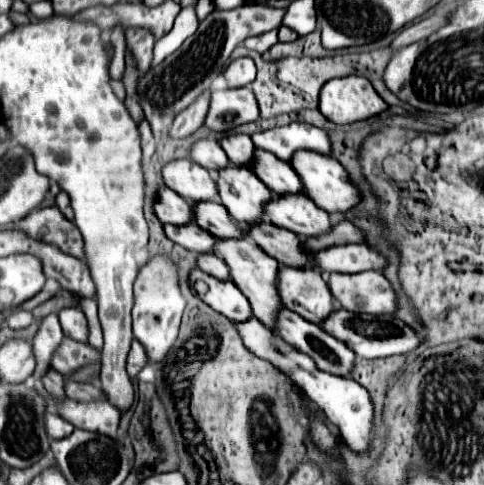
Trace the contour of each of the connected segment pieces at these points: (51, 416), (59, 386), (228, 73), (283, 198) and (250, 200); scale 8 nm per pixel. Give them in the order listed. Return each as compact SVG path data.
M47 413L45 425L47 425L47 435L50 439L63 439L63 437L71 435L75 429L69 421L63 421L61 415L57 415L57 413Z
M49 369L47 375L45 375L45 379L43 379L43 383L45 383L45 389L47 389L47 393L49 393L51 397L55 397L55 399L65 399L65 391L63 391L63 387L65 387L65 377L63 377L61 373L57 373L55 369Z
M241 57L241 59L231 61L223 75L229 87L245 87L255 81L255 73L257 73L255 61L251 57Z
M305 193L303 195L275 195L267 203L267 221L277 227L289 229L301 239L317 237L331 229L329 213L317 207Z
M225 167L219 171L217 189L221 203L237 223L259 223L271 189L249 167Z

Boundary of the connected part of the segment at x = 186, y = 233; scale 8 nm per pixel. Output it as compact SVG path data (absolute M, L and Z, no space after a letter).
M187 223L181 227L179 225L163 225L163 231L173 243L177 243L193 253L211 253L213 251L215 239L211 237L211 233L203 231L195 223Z

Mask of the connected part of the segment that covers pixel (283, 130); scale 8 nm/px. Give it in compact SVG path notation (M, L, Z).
M289 123L285 127L275 127L261 131L251 137L255 147L267 149L283 161L289 161L295 151L311 149L317 153L331 153L329 137L323 129L309 123Z

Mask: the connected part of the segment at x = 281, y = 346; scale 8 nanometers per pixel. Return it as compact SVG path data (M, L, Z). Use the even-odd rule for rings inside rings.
M251 317L243 323L235 323L235 329L239 331L243 345L247 349L251 349L251 353L273 363L279 371L283 371L305 393L305 397L323 411L323 415L339 429L343 441L351 449L365 451L369 447L373 405L371 405L369 393L359 383L355 383L353 379L339 379L339 375L327 375L325 371L319 371L315 367L315 363L311 363L311 359L307 359L307 355L303 355L301 351L295 351L295 347L291 347L289 343L283 343L281 337L271 335L271 331L267 331L267 327L263 327L263 323L259 323L259 319L255 319L255 317Z

